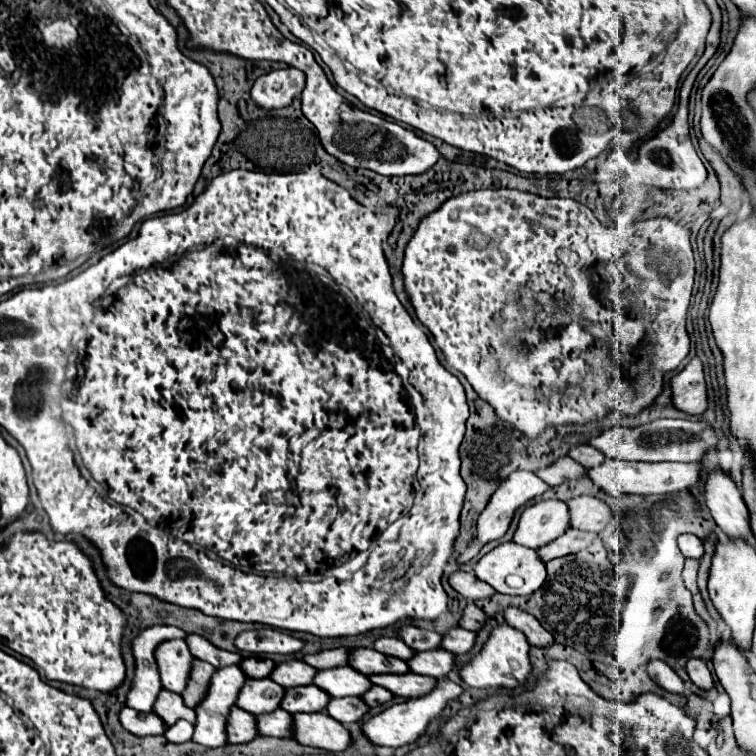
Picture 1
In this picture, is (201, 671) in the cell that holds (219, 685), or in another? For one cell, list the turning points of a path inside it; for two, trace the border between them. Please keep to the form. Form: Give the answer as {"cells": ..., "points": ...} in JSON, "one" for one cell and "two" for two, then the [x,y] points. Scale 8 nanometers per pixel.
{"cells":"two","points":[[194,709],[206,695],[212,674],[217,669]]}

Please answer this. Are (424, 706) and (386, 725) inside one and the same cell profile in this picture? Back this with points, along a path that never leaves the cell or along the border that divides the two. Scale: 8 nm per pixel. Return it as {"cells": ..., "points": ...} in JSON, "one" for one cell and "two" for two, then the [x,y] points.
{"cells":"one","points":[[407,725]]}

